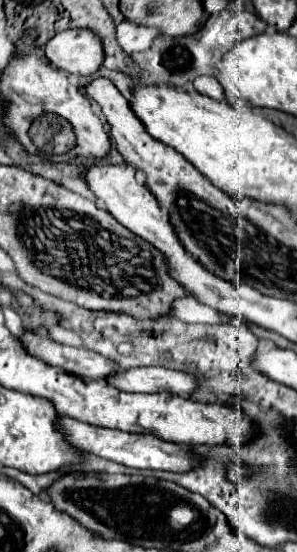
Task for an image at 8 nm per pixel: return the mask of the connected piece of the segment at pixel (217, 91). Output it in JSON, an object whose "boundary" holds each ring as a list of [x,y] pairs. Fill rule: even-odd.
{"boundary":[[[198,77],[198,79],[194,79],[194,89],[200,95],[206,95],[206,97],[216,99],[216,101],[224,101],[225,99],[224,89],[214,77]]]}

